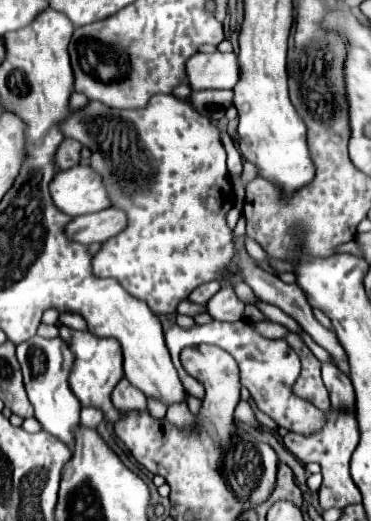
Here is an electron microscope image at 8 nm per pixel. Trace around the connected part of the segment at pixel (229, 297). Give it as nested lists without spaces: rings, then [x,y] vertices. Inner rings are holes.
[[[235,273],[229,281],[227,281],[227,287],[221,287],[215,297],[211,297],[207,301],[207,313],[217,319],[217,321],[239,321],[237,317],[241,315],[243,319],[243,309],[245,309],[245,303],[235,295],[233,291],[233,283],[235,281],[241,281],[241,277]]]

